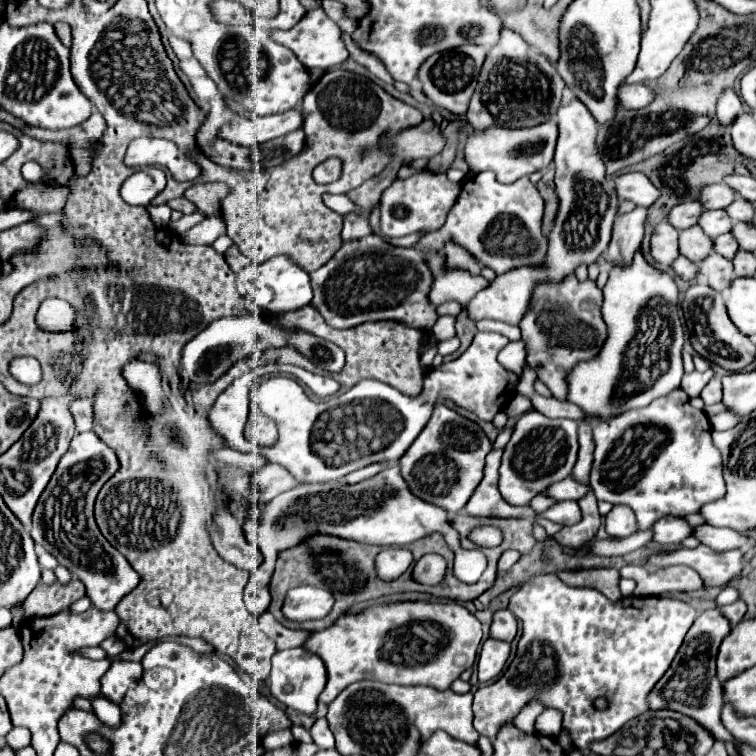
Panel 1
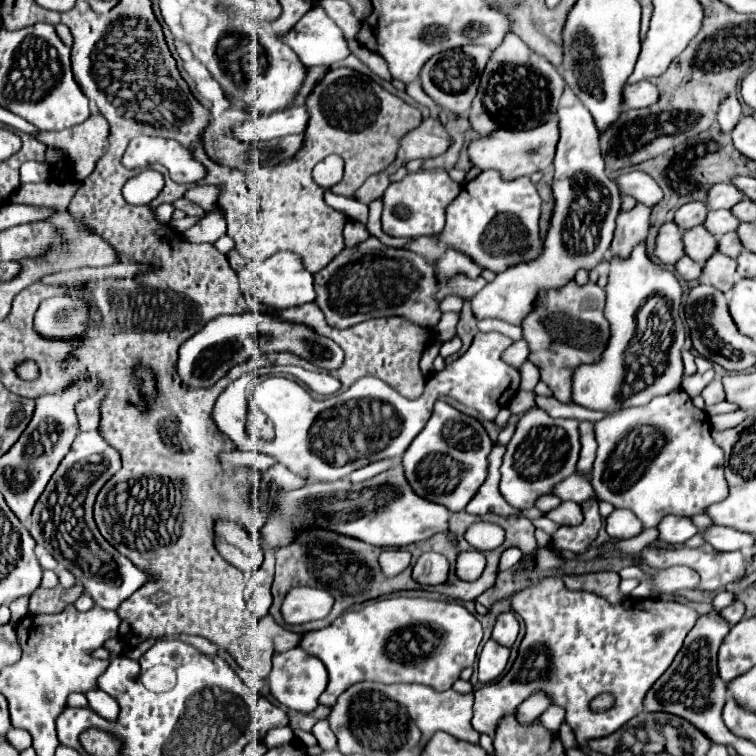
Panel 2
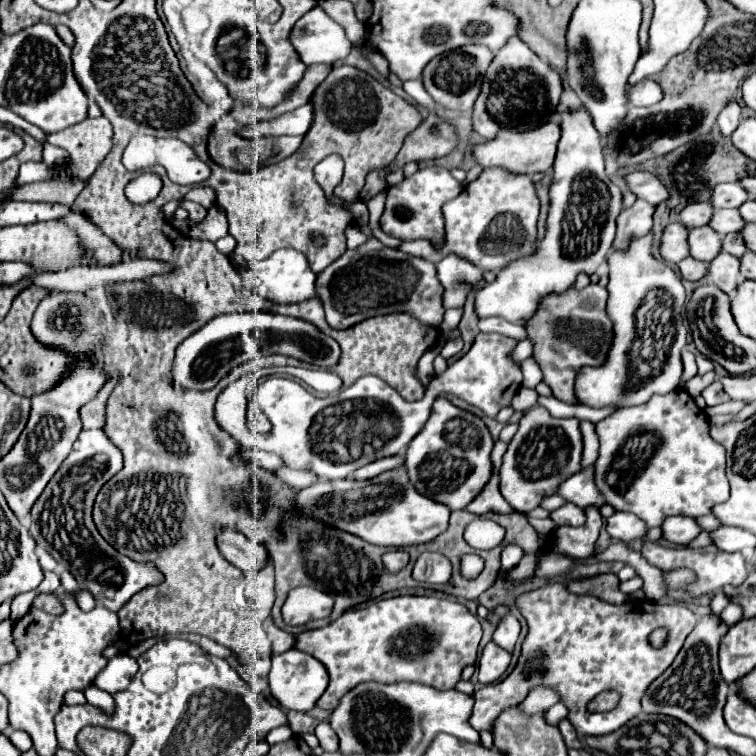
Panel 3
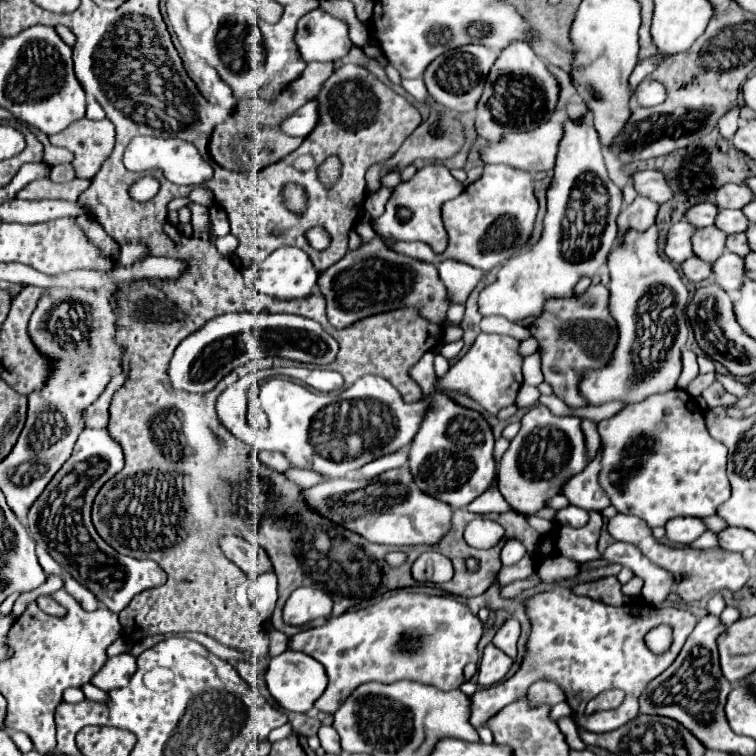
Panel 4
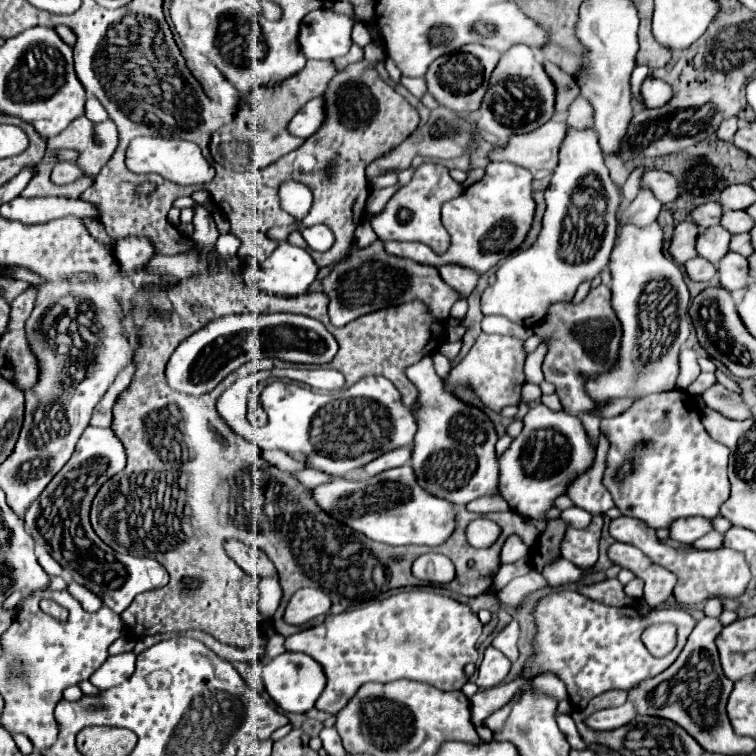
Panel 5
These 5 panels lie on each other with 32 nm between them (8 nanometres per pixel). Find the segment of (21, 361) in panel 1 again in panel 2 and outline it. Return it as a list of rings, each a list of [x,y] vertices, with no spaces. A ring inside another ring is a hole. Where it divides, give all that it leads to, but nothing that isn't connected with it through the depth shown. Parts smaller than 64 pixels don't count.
[[[34,361],[22,362],[16,367],[16,373],[20,378],[32,381],[39,375],[38,366]]]

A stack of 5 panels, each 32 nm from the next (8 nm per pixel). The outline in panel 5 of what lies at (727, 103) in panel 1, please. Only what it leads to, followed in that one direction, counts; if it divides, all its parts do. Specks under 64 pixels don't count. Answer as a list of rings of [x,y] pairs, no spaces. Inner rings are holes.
[[[730,118],[730,120],[726,120],[724,124],[720,124],[720,128],[718,128],[718,132],[716,132],[716,136],[718,136],[720,140],[724,140],[724,142],[730,142],[734,134],[736,134],[736,118]]]

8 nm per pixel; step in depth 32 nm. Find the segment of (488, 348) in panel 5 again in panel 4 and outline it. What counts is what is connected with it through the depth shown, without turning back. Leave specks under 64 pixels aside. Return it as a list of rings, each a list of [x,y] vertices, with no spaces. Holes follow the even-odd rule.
[[[478,334],[474,346],[468,350],[468,354],[458,360],[444,378],[438,380],[438,386],[442,390],[458,390],[468,394],[472,400],[480,402],[484,410],[498,414],[500,408],[510,406],[516,402],[518,390],[522,386],[522,356],[518,352],[520,340],[512,336],[500,336],[500,334]]]

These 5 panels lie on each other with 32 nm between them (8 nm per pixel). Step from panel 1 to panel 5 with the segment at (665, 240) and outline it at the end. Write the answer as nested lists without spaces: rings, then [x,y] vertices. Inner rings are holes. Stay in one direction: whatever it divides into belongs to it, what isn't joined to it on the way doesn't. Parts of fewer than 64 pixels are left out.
[[[692,220],[680,222],[674,228],[674,238],[672,238],[672,244],[670,244],[670,254],[674,256],[674,260],[678,264],[684,264],[690,258],[698,256],[698,252],[696,252],[696,238],[698,238],[700,232],[702,232],[700,226],[694,224]]]

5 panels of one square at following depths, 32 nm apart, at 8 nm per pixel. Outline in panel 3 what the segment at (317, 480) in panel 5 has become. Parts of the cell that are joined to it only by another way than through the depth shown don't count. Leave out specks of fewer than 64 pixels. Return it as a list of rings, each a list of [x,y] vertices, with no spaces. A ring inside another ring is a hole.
[[[280,468],[276,470],[276,476],[286,482],[286,484],[292,484],[292,488],[296,490],[302,490],[302,488],[308,488],[312,482],[316,482],[316,474],[312,472],[302,472],[302,470],[292,470],[292,468]]]

